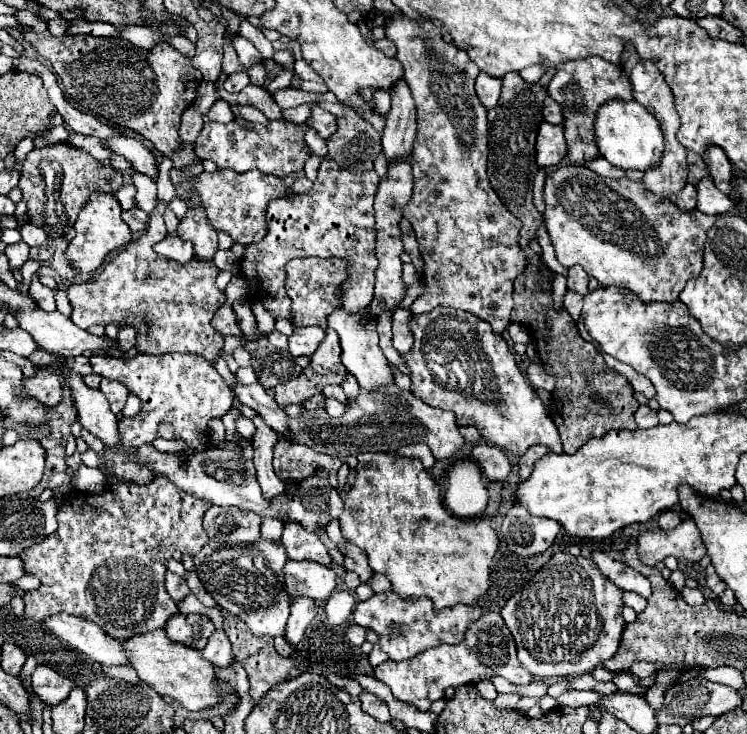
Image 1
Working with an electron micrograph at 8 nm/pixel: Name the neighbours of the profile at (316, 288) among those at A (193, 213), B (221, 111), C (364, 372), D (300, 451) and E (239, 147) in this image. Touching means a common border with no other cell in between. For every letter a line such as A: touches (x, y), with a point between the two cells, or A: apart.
A: apart
B: apart
C: touches (329, 314)
D: apart
E: apart

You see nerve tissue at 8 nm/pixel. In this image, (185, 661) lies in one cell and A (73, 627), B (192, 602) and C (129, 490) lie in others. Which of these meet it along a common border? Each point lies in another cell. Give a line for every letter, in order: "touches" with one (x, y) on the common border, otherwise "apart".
A: touches (126, 651)
B: apart
C: touches (144, 633)

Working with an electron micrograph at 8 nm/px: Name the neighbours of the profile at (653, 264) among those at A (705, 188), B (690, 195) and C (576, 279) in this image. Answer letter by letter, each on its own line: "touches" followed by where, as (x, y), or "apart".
A: touches (704, 212)
B: touches (680, 207)
C: touches (581, 267)

